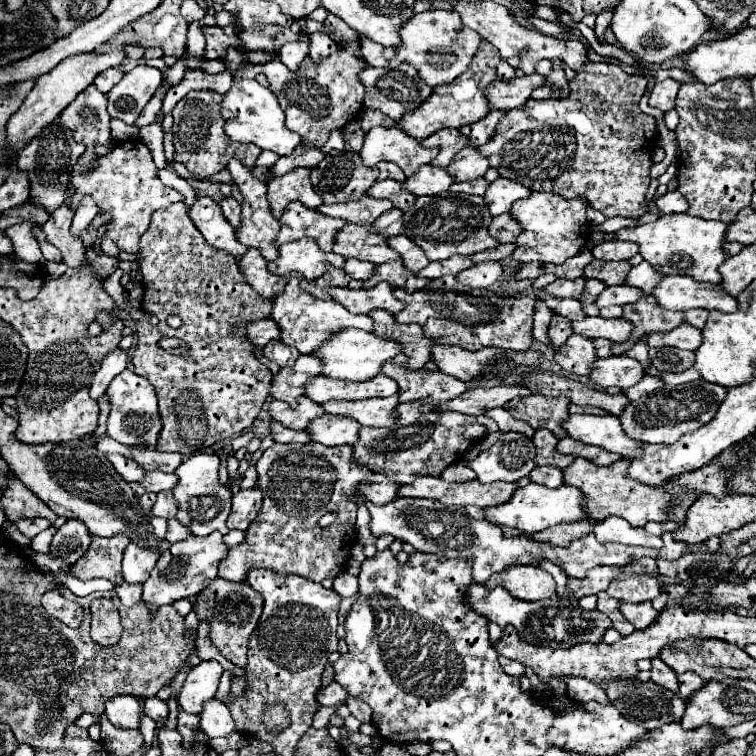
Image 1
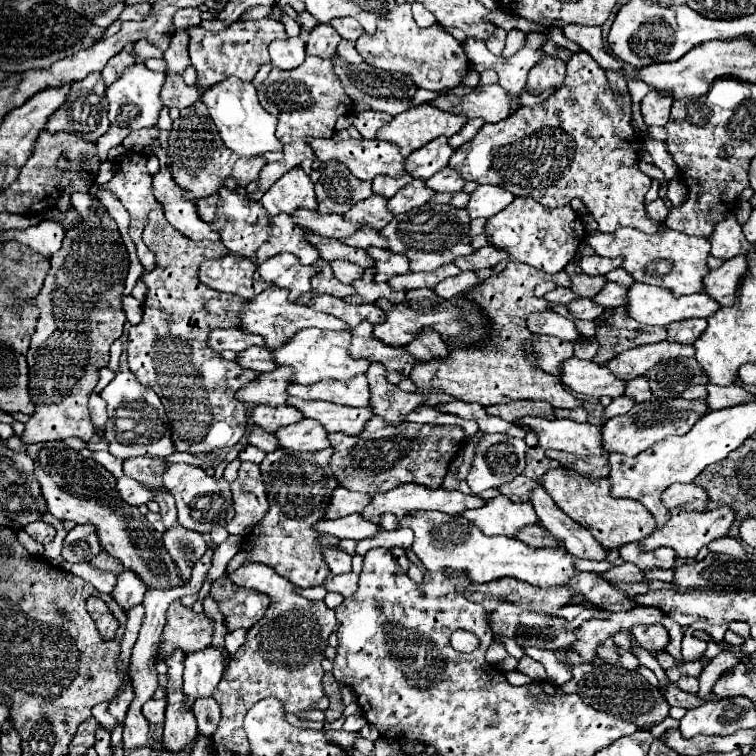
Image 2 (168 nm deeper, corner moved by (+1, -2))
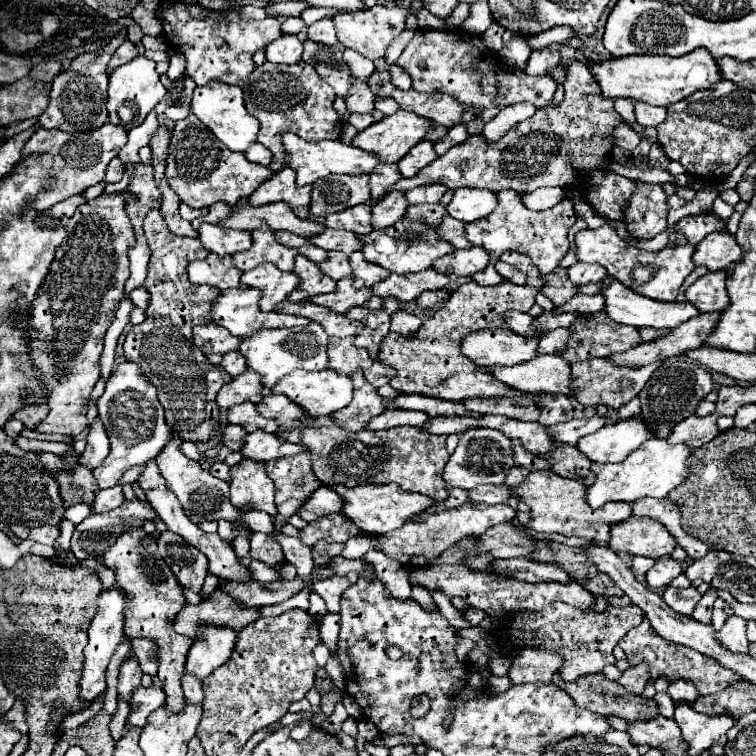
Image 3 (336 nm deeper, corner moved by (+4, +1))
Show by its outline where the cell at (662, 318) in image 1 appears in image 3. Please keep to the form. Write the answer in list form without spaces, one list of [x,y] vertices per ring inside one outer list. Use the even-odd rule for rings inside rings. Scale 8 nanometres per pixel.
[[[604,310],[598,314],[578,316],[570,330],[570,340],[560,352],[560,356],[568,362],[590,360],[596,356],[612,356],[640,344],[638,328],[612,322],[612,318]]]

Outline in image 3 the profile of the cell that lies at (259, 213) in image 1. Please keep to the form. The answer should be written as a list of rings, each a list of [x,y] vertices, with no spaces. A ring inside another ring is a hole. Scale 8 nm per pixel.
[[[202,222],[200,228],[200,240],[206,250],[218,254],[218,256],[234,256],[238,252],[250,250],[252,238],[248,230],[232,230],[232,228],[220,228],[218,224]]]

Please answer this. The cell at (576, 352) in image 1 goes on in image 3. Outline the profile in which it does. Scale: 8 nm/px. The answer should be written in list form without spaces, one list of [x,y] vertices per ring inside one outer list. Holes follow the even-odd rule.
[[[508,328],[480,330],[464,338],[462,354],[478,366],[516,366],[538,356],[538,338],[514,334]]]

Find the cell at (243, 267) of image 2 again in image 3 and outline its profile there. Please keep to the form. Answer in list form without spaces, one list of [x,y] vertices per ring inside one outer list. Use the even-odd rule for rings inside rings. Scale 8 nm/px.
[[[210,254],[206,260],[194,260],[188,266],[188,278],[192,284],[208,284],[220,290],[242,288],[242,272],[234,266],[232,256]]]

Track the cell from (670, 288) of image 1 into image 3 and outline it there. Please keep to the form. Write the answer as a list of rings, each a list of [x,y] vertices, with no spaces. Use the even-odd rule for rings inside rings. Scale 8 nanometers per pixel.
[[[618,280],[602,288],[602,294],[606,296],[606,314],[618,324],[636,328],[674,328],[700,314],[690,302],[654,302],[652,298],[642,298],[642,294],[634,294]]]

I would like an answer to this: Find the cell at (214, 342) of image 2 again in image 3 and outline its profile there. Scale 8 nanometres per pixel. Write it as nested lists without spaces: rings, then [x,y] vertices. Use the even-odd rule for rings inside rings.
[[[214,322],[194,326],[192,340],[204,354],[216,354],[216,352],[226,354],[238,350],[238,342],[242,342],[242,338],[234,338],[228,330],[222,330],[222,326],[216,326]]]

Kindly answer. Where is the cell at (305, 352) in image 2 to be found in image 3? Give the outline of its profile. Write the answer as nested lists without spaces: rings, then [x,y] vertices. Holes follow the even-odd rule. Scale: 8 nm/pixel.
[[[316,322],[302,326],[302,330],[258,330],[254,336],[242,338],[240,352],[248,360],[248,368],[256,370],[262,376],[262,384],[272,388],[286,374],[304,368],[304,370],[326,370],[328,368],[328,334]]]

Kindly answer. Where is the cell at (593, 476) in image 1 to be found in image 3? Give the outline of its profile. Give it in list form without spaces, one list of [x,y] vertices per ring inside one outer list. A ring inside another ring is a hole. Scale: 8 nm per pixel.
[[[536,470],[514,490],[530,508],[532,508],[532,522],[526,530],[536,532],[560,532],[564,536],[580,536],[588,538],[596,544],[606,544],[610,540],[610,526],[626,520],[632,516],[632,506],[628,502],[608,502],[606,506],[592,510],[586,502],[586,486],[580,480],[570,480],[554,474],[552,470]]]

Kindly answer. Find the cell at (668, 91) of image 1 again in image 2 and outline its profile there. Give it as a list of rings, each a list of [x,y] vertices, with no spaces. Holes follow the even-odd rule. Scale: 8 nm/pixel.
[[[649,91],[641,101],[641,115],[647,125],[665,125],[669,121],[671,111],[671,97],[657,97],[657,93]]]

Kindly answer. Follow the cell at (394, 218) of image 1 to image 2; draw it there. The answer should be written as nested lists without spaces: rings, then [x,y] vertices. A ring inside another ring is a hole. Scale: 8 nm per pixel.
[[[365,225],[359,227],[353,235],[341,239],[341,243],[349,245],[349,247],[359,247],[359,249],[367,249],[367,247],[381,247],[383,249],[385,247],[383,237],[379,233],[373,233],[373,229],[365,229]]]

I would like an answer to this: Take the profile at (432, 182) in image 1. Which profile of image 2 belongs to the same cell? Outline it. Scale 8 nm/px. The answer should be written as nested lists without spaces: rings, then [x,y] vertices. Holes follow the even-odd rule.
[[[413,179],[409,185],[401,187],[395,193],[395,197],[391,197],[387,201],[387,211],[393,215],[401,215],[401,213],[407,213],[409,209],[425,205],[431,197],[433,197],[433,193],[429,193],[429,189],[425,189],[425,181]]]

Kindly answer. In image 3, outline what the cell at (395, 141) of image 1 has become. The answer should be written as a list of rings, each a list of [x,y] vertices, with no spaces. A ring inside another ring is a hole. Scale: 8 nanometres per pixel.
[[[294,132],[282,134],[282,144],[290,152],[290,166],[296,170],[298,186],[306,186],[316,182],[318,178],[324,178],[328,174],[350,174],[350,176],[362,176],[374,172],[374,166],[380,164],[378,154],[368,154],[366,150],[358,150],[356,146],[344,144],[340,140],[324,140],[324,142],[308,142],[304,138],[298,138]]]

